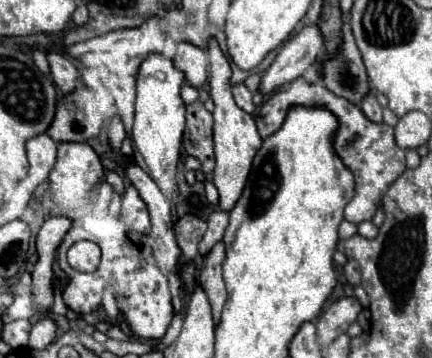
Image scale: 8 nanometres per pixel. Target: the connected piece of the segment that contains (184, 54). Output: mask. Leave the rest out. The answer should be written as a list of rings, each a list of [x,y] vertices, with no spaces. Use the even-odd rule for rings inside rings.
[[[181,42],[177,44],[177,54],[173,58],[175,68],[179,68],[185,74],[185,82],[193,88],[201,88],[207,80],[207,54],[205,50]]]

